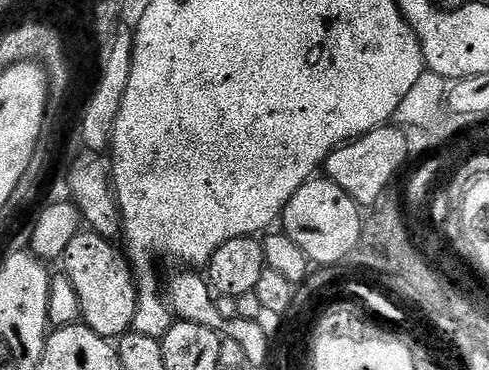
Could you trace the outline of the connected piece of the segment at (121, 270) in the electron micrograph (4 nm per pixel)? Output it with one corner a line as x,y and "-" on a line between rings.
90,229
80,230
78,235
69,241
61,260
62,270
73,281
73,287
77,289
77,295
81,297
81,309
83,310
82,322
93,333
97,333
103,339
118,340
119,336
127,334
135,326
135,314
139,304
139,289
137,276
122,250
115,248
116,244
110,239
99,236

